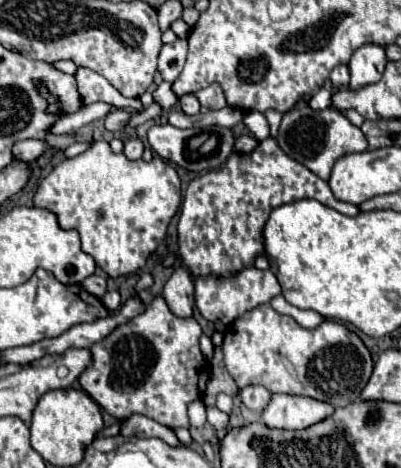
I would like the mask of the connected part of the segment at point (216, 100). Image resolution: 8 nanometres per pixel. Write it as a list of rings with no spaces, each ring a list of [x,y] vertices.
[[[210,85],[206,89],[200,89],[198,93],[192,93],[192,95],[196,95],[196,99],[200,101],[202,107],[208,107],[208,109],[214,109],[214,111],[226,107],[226,99],[224,99],[222,89],[218,85]]]

